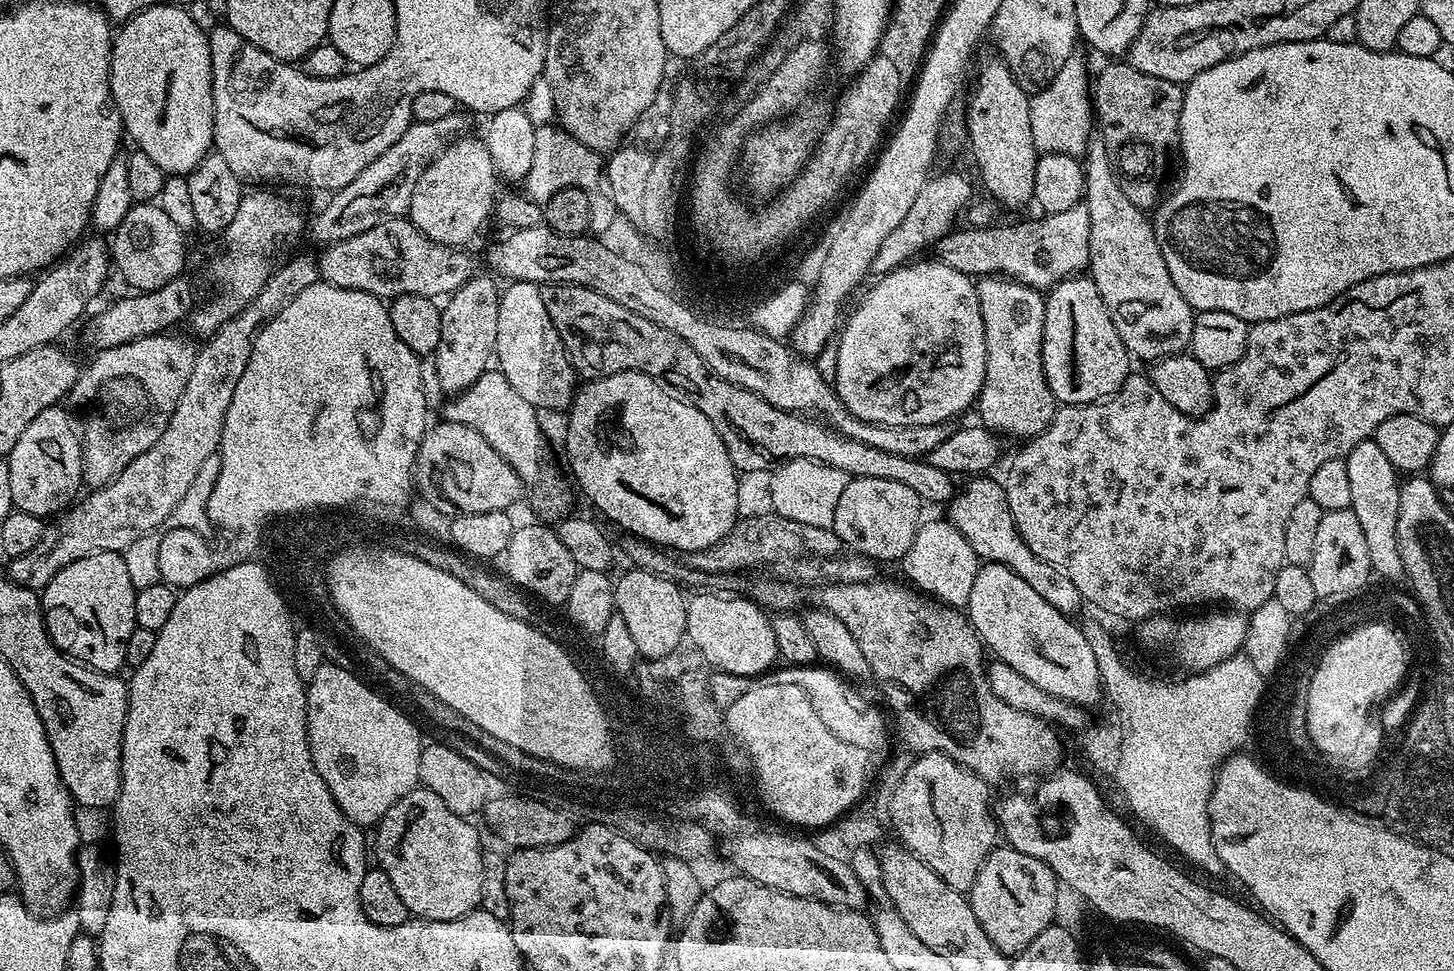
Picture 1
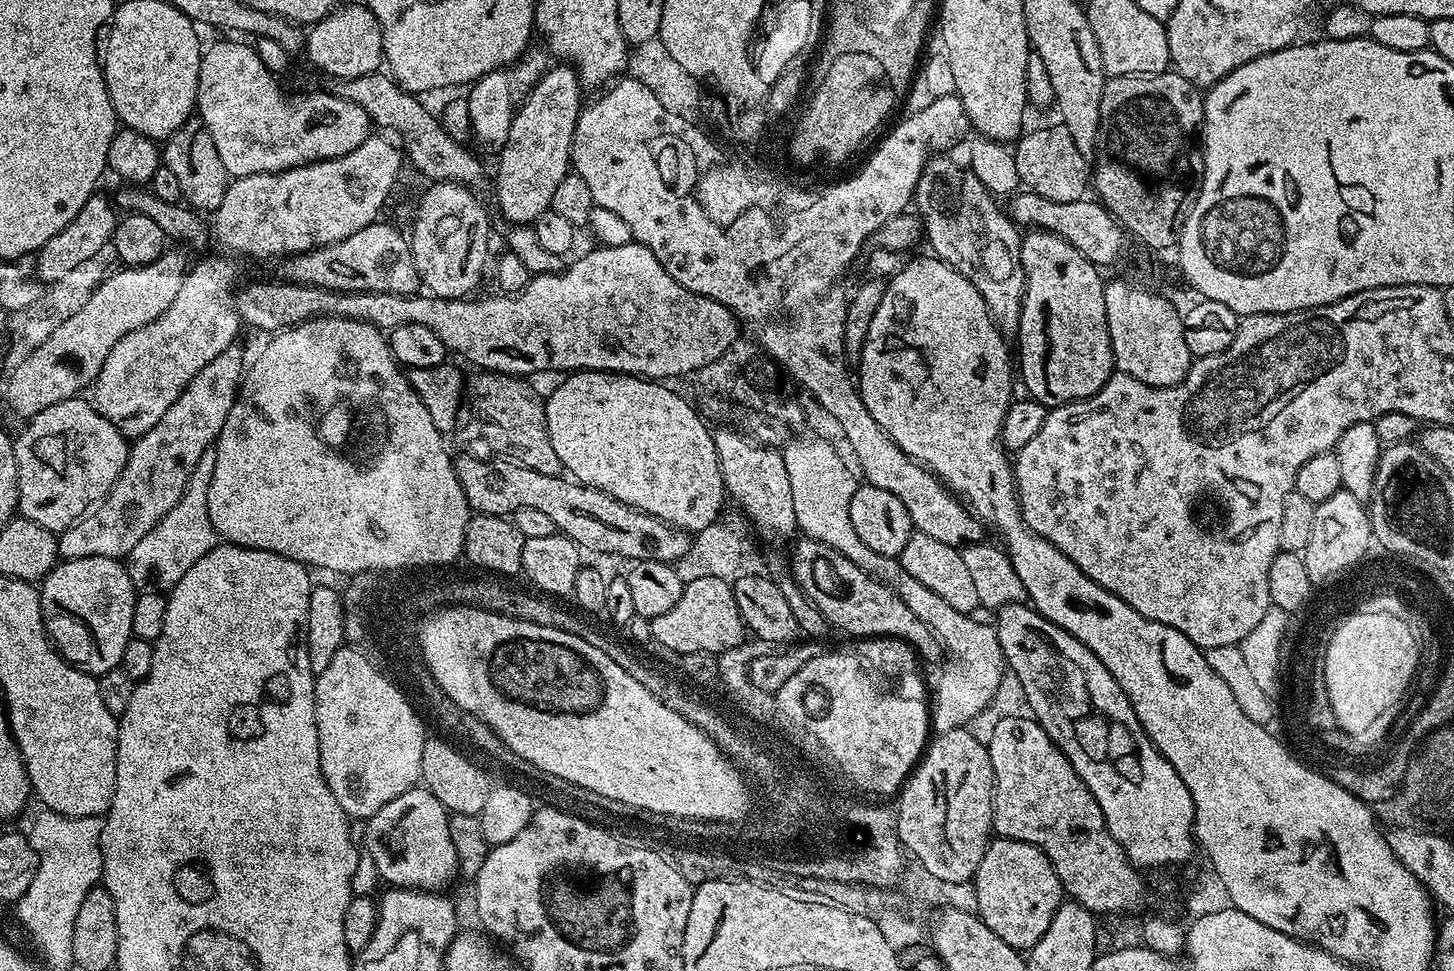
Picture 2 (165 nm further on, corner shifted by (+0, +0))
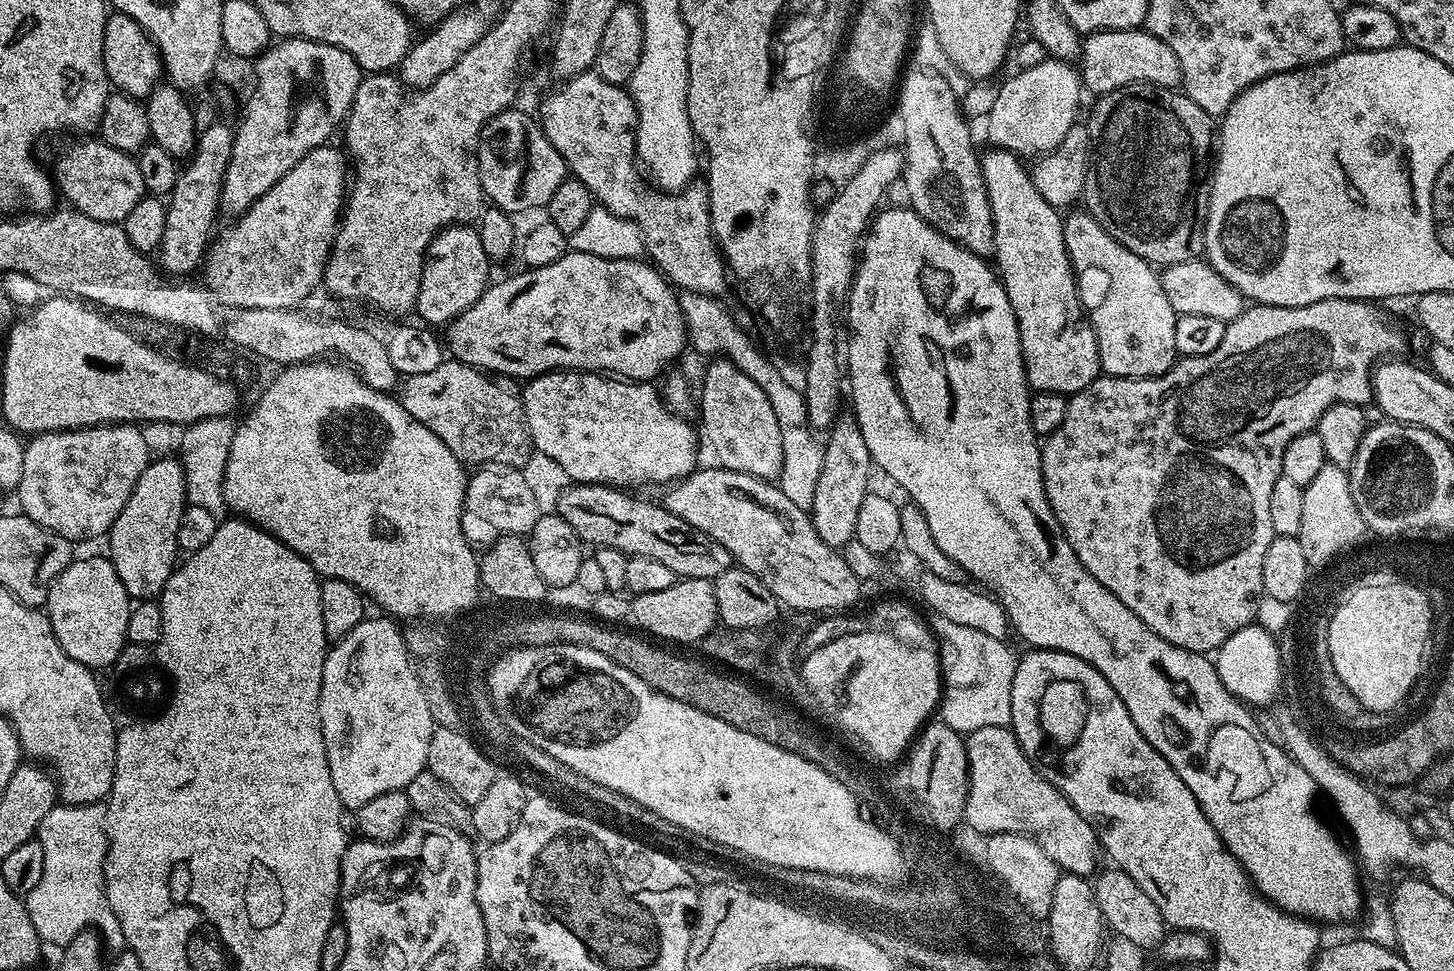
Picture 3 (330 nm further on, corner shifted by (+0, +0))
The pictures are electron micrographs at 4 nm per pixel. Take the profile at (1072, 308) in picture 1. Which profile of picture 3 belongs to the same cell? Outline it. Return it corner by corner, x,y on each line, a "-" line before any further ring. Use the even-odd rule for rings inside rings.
997,147
989,151
980,156
980,172
984,176
994,218
994,264
1018,322
1020,349
1029,389
1061,394
1080,392
1101,375
1102,369
1092,321
1084,311
1080,291
1076,288
1076,273
1072,271
1072,263
1066,250
1061,213
1050,206
1050,202
1046,202
1046,198
1038,194
1038,190
1034,190
1029,169
1020,165
1022,160
1019,155

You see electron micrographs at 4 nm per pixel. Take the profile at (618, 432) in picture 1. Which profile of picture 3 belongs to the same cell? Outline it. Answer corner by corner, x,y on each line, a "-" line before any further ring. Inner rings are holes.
557,370
555,372
543,372
540,376
533,376
531,379
527,381
523,385
523,402
524,402
524,416
525,422
528,425
528,432
532,437
532,447
537,452
541,452
549,458
554,458
554,461
558,462
559,466
562,466
564,470
566,470
566,474
568,475
569,481
578,483
578,484
607,484
609,486
628,486
624,484
664,484
663,486
671,485
673,482
678,480
683,480
685,476
689,476
691,472
697,471
698,463
696,464
696,434
698,438
698,432
695,428
691,428
690,425
687,424
685,417
683,415
677,414
672,411
671,408
668,407
667,404
664,403
661,393
659,391
656,392
652,389
653,385
648,382
629,382
623,378
609,378
607,375
601,374
599,372
582,372
579,370

